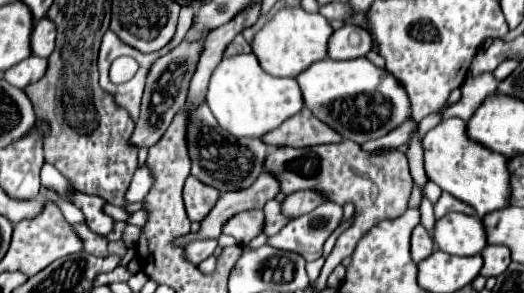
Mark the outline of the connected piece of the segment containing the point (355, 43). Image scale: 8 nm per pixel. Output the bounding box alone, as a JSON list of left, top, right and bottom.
[328,25,372,59]

